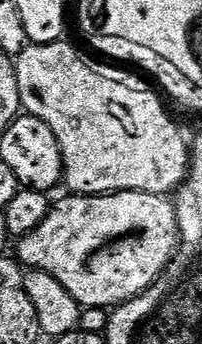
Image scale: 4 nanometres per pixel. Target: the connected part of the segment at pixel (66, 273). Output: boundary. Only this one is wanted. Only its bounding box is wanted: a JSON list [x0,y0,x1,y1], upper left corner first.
[16,190,179,308]

